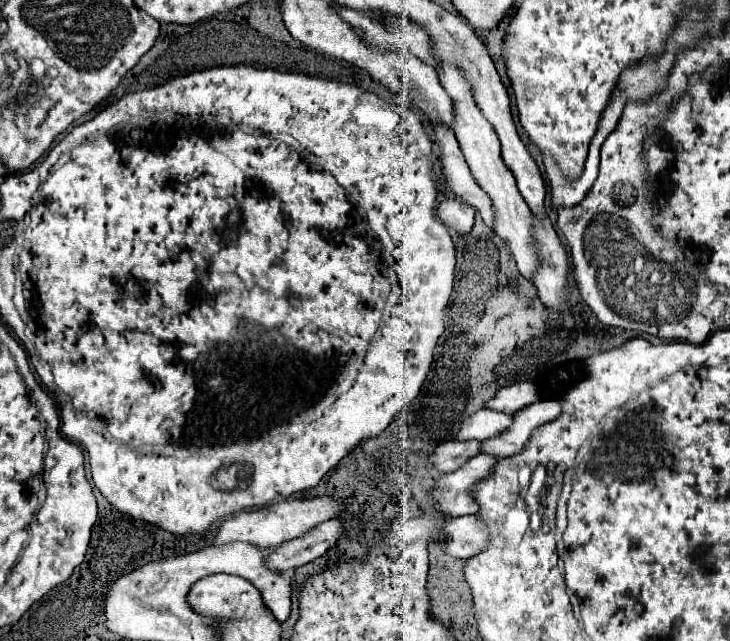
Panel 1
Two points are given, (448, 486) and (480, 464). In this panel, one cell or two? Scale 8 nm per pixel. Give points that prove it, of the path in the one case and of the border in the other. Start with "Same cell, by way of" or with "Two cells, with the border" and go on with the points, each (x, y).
Same cell, by way of (467, 474)

